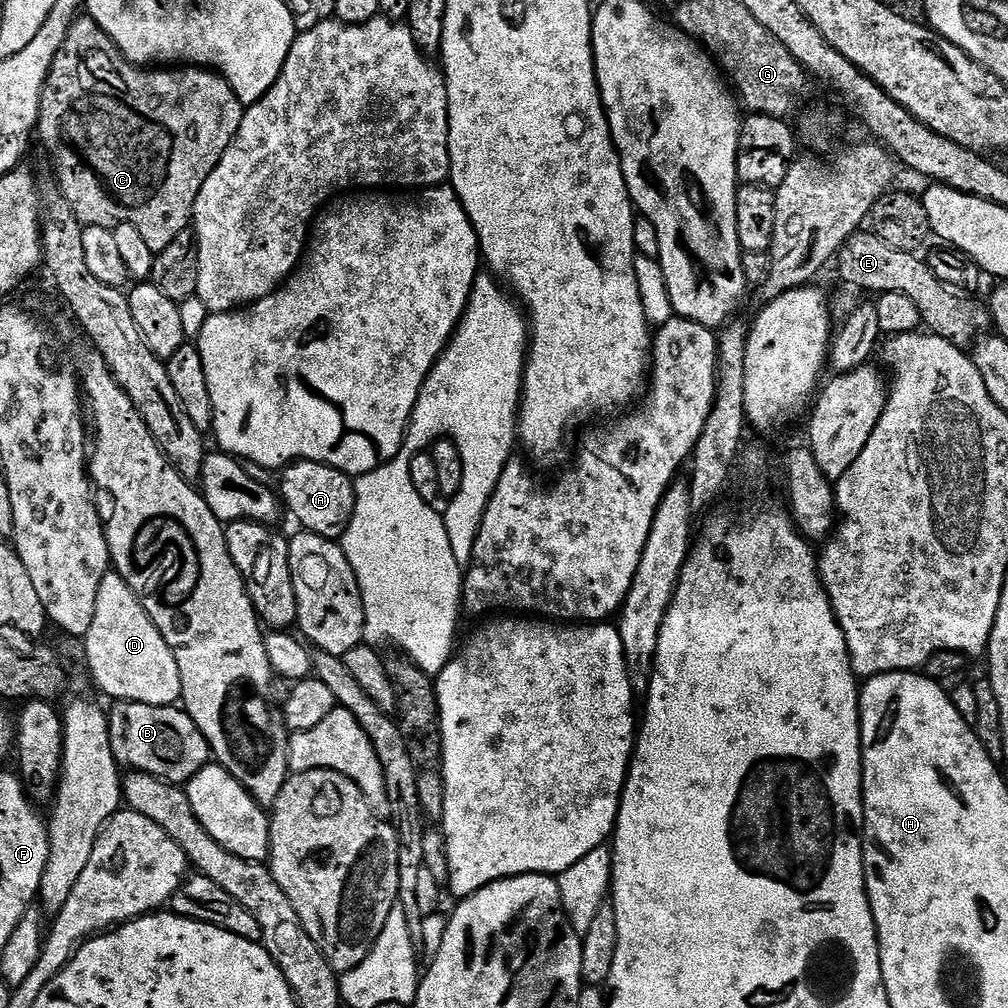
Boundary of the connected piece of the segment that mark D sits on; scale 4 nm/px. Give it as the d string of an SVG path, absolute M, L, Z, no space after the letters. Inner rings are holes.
M110 570L102 578L102 586L98 590L98 602L94 606L94 622L90 622L90 630L83 637L84 652L88 655L88 668L96 679L96 684L108 696L113 696L113 701L131 700L142 702L150 706L172 706L180 700L182 678L178 678L178 662L174 662L174 654L170 646L166 646L166 638L150 622L142 602L126 586L126 582L115 572Z

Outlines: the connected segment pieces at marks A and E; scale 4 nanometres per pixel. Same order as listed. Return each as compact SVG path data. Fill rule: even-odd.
M298 460L289 464L279 473L278 495L283 507L300 523L306 532L313 532L327 540L340 542L350 526L355 508L355 483L353 477L329 464L319 464L313 460Z
M871 230L855 232L841 246L834 268L840 271L840 276L848 283L845 285L849 289L859 290L861 293L906 294L906 298L911 298L914 306L918 306L923 327L931 335L941 336L946 342L959 348L967 349L975 345L993 327L992 314L987 303L979 304L975 295L951 288L938 278L938 274L934 274L934 270L930 270L927 259L914 252L894 250L894 246L882 242L882 238L878 238Z

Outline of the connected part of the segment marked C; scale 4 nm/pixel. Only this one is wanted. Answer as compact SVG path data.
M84 14L72 23L70 34L62 50L58 50L54 58L54 66L50 70L48 80L44 83L44 93L40 103L38 140L44 143L45 150L52 155L52 164L56 167L55 183L81 224L111 229L118 227L119 224L134 226L134 230L142 234L146 246L150 246L150 250L155 254L166 250L166 246L170 246L170 242L174 242L178 234L189 231L194 220L198 194L206 178L210 178L214 166L222 162L226 150L234 142L242 126L245 111L245 105L241 104L236 91L224 81L224 77L219 72L195 66L172 66L167 70L149 70L147 67L132 64L120 53L115 42L104 33L102 26L98 26L98 22L94 22L91 16Z

